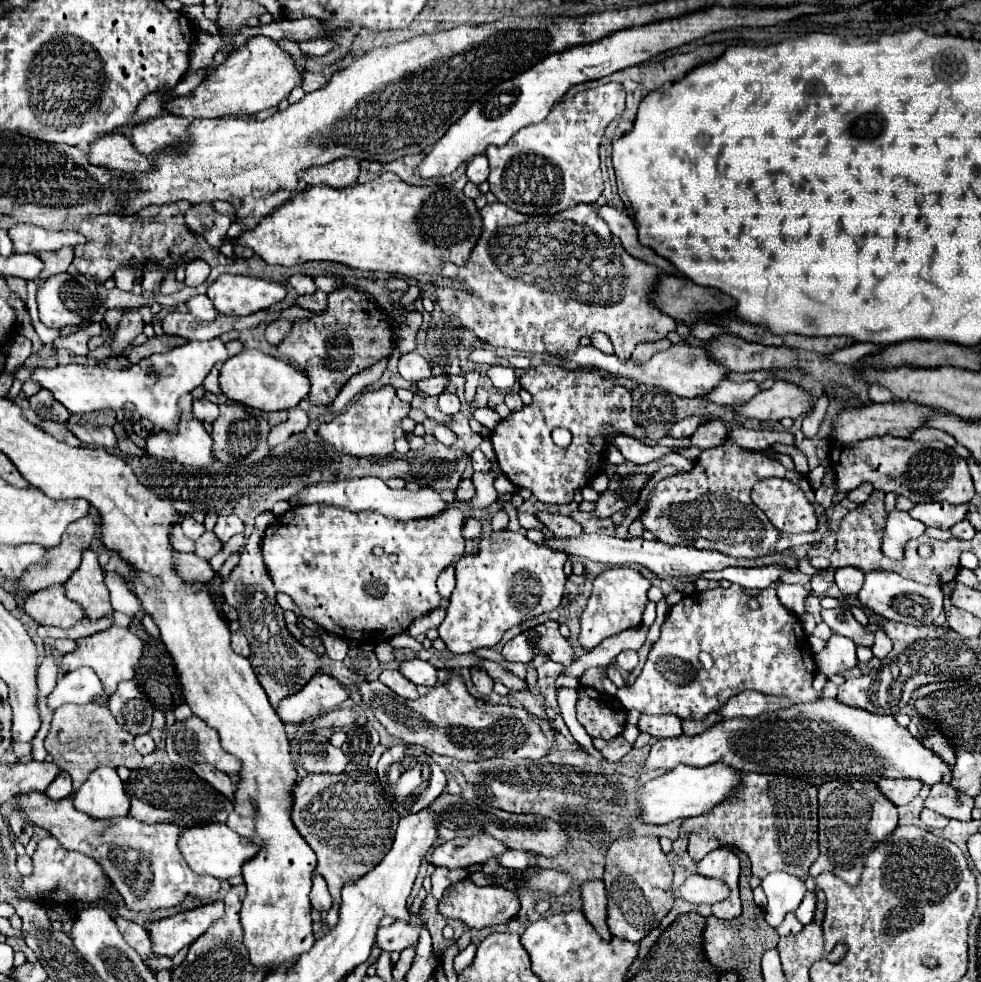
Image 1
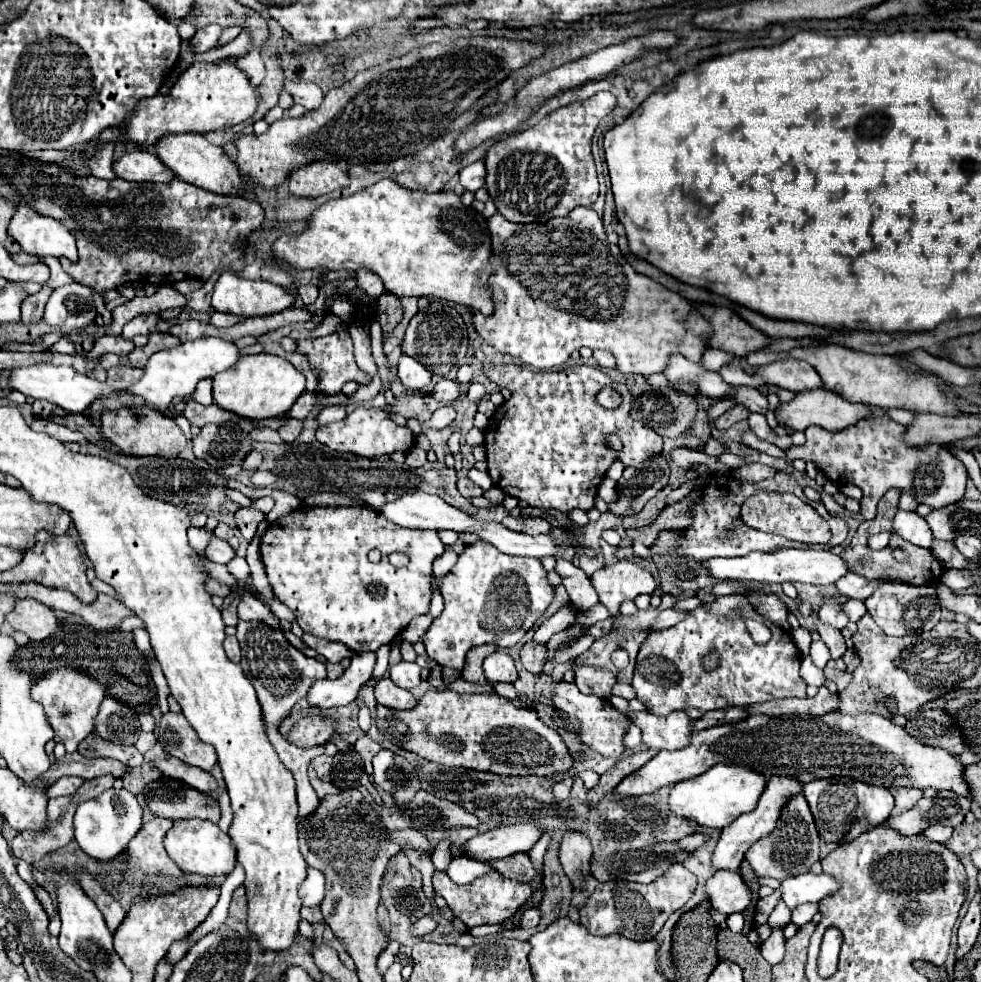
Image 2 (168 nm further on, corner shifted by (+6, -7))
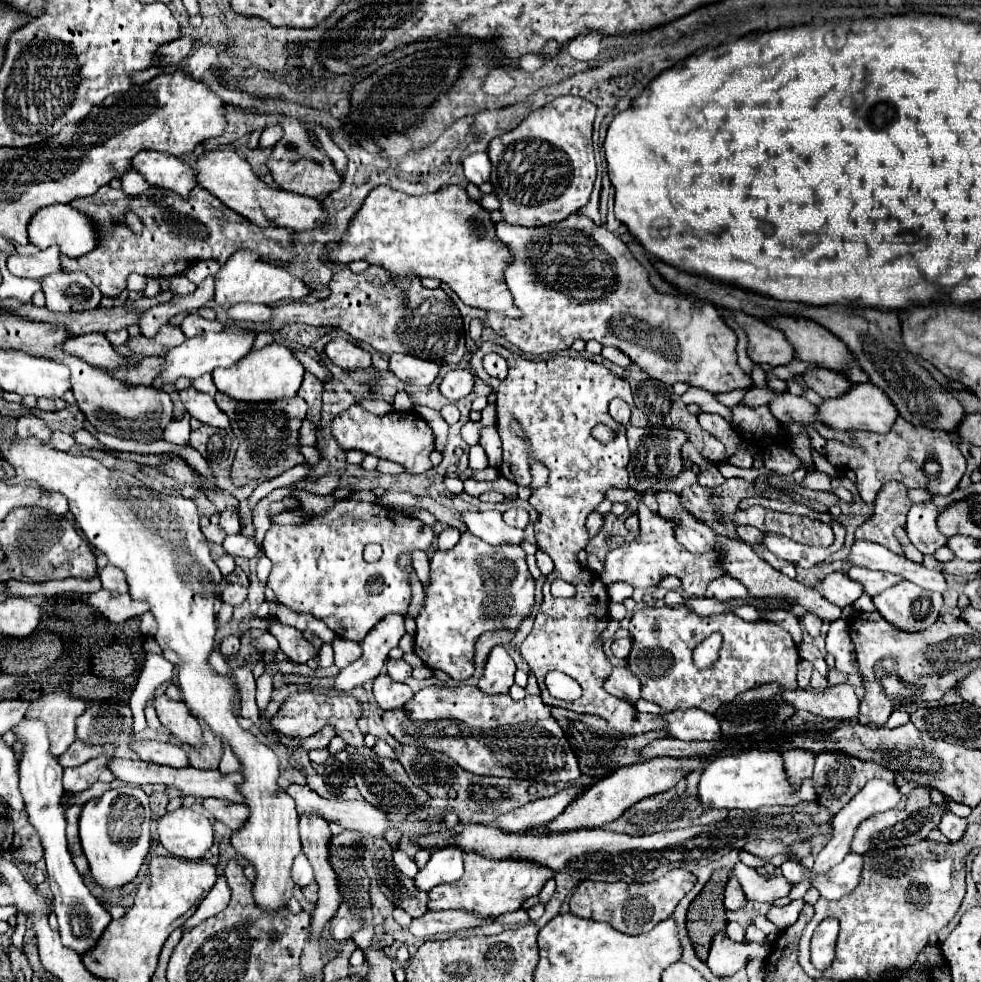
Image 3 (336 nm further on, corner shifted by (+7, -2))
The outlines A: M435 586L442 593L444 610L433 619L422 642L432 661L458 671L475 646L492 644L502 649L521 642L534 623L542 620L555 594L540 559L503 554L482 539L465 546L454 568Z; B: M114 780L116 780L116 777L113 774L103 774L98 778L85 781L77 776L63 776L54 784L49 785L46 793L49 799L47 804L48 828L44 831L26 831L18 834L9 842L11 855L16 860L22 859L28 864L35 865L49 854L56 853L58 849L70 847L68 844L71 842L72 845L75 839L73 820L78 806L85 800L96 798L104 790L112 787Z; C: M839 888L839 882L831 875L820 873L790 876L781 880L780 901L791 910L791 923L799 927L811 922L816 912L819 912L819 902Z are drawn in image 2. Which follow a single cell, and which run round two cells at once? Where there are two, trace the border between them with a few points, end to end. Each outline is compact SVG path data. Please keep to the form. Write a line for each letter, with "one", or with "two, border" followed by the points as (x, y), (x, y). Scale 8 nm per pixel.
A: one
B: two, border (85, 781), (70, 795), (49, 799)
C: two, border (818, 903), (814, 901), (799, 903), (791, 911)

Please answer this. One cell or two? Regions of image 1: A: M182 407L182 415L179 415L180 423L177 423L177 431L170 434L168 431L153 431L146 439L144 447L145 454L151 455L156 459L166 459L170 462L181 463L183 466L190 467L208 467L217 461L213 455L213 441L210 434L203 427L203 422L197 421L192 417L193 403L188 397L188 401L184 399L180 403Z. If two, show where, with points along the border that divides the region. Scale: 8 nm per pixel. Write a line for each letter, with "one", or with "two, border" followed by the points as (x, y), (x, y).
A: one

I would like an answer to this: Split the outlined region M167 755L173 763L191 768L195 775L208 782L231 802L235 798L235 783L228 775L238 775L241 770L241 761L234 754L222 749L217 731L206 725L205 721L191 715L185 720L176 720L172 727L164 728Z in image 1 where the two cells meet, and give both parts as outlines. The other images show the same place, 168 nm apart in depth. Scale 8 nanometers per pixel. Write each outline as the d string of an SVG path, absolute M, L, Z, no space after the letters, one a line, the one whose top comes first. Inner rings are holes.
M192 714L185 720L176 720L172 727L164 728L164 739L166 740L167 755L173 763L186 768L191 768L194 763L209 763L227 775L238 775L241 770L241 761L234 754L222 749L217 731L208 727L206 722L196 715Z
M203 762L191 765L191 771L194 771L195 775L208 782L211 787L214 787L214 790L225 795L231 802L234 801L235 783L232 782L232 779L230 779L227 773L223 773L223 771L215 769L209 763Z

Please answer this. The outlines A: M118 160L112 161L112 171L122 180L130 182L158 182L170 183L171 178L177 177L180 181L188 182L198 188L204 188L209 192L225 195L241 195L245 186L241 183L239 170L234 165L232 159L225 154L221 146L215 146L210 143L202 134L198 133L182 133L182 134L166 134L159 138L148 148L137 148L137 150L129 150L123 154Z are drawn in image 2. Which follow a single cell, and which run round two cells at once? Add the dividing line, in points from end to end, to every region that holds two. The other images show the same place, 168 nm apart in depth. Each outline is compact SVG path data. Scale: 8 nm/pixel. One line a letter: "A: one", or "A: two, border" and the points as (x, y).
A: two, border (148, 148), (162, 162), (175, 176)

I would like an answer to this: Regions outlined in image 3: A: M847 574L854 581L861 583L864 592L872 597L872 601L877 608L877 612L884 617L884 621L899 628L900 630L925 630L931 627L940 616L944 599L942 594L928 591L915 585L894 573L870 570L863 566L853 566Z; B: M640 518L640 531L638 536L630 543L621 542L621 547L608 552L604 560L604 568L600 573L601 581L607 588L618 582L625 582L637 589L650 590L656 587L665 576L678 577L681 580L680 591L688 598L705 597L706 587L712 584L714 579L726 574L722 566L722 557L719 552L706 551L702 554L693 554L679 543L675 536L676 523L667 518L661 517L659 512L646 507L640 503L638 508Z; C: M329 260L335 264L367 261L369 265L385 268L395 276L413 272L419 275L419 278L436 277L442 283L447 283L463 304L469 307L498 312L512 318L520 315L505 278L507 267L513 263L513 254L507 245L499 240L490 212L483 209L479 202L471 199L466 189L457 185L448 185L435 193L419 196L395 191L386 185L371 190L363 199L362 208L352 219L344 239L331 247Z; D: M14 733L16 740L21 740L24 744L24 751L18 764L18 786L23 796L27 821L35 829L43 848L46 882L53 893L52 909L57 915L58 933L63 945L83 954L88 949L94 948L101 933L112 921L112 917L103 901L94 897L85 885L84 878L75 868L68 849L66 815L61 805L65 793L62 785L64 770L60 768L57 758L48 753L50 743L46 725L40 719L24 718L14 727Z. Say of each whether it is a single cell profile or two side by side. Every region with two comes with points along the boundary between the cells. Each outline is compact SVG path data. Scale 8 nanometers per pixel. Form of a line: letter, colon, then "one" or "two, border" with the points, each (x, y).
A: two, border (902, 580), (878, 592), (872, 598)
B: one
C: one
D: one

